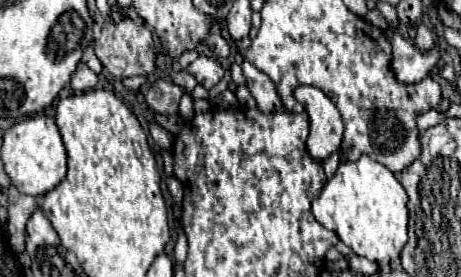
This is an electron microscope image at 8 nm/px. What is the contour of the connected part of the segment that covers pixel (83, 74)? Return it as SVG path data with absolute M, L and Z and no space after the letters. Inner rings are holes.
M79 62L77 72L75 72L73 78L71 78L71 88L73 88L75 92L85 92L85 90L95 88L95 84L97 84L97 74L91 72L83 62Z

